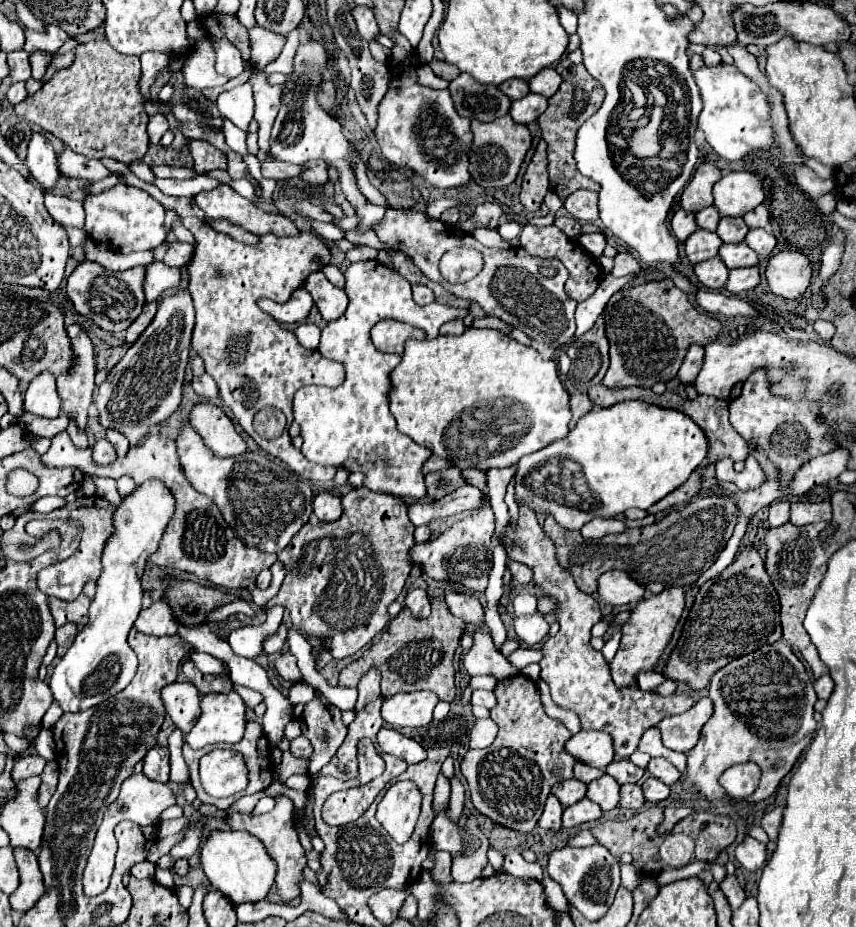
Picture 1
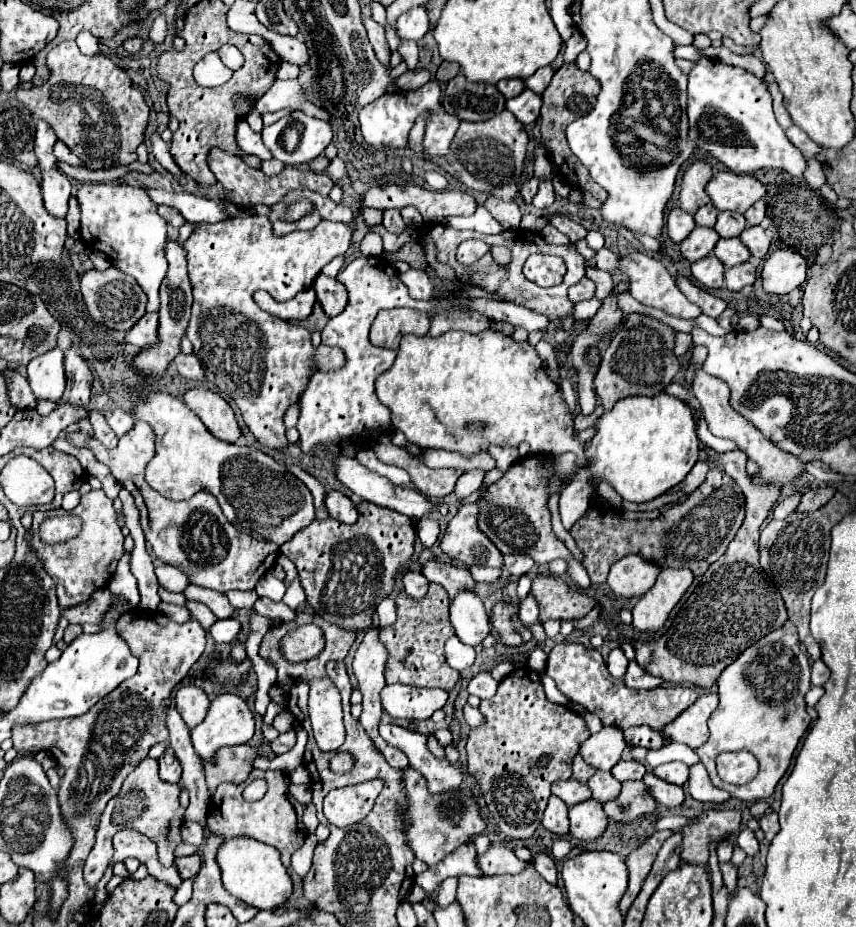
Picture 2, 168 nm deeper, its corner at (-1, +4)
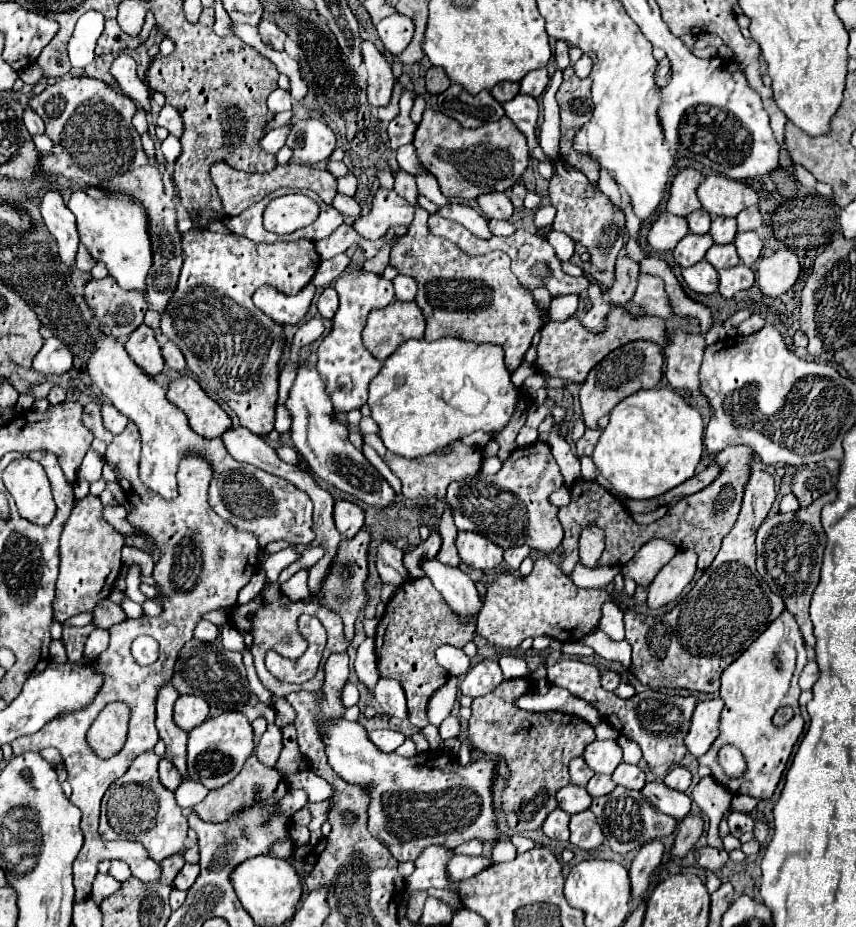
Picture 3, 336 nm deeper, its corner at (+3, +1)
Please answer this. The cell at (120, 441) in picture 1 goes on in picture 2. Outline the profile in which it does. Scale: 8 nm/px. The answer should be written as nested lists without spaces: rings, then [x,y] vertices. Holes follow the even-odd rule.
[[[115,409],[115,411],[109,415],[107,423],[109,423],[109,427],[115,431],[117,437],[123,437],[129,429],[133,429],[135,419],[133,419],[129,413],[125,413],[123,409]]]

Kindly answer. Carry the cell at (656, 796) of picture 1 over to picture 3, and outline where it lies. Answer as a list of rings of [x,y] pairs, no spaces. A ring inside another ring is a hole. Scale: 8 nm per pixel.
[[[653,780],[649,784],[645,784],[643,792],[641,792],[657,810],[661,810],[663,814],[669,814],[677,820],[685,818],[691,810],[691,798],[683,792],[671,790],[667,788],[661,780]]]

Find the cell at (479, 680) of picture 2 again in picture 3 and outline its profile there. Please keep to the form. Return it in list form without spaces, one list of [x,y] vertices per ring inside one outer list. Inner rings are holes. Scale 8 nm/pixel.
[[[481,660],[469,668],[469,672],[463,676],[459,690],[465,696],[477,698],[493,692],[503,682],[501,668],[495,660]]]

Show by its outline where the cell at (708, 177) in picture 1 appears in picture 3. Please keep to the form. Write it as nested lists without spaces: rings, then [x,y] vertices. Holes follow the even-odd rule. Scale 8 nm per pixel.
[[[693,168],[681,170],[671,184],[667,210],[675,216],[689,216],[691,212],[699,210],[701,204],[695,194],[699,182],[701,182],[701,172],[693,170]]]

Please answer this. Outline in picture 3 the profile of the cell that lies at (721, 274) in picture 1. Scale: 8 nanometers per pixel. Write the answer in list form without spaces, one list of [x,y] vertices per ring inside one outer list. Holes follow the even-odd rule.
[[[701,260],[699,264],[685,268],[683,278],[685,278],[687,286],[697,294],[713,294],[719,286],[717,270],[707,260]]]

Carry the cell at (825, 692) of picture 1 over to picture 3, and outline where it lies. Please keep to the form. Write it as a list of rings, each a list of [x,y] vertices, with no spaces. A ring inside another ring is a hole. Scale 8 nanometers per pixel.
[[[807,662],[807,666],[803,668],[803,672],[801,672],[801,676],[799,676],[799,688],[801,690],[811,690],[813,688],[813,684],[817,682],[817,678],[819,678],[819,666],[817,666],[817,662]]]

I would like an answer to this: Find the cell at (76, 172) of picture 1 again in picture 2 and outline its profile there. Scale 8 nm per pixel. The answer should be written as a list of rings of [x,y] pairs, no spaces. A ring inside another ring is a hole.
[[[158,205],[157,206],[158,213],[161,213],[165,219],[167,219],[167,223],[171,225],[171,227],[181,227],[183,223],[185,223],[185,219],[181,217],[181,213],[177,211],[177,209],[173,209],[173,207],[169,207],[169,205]]]

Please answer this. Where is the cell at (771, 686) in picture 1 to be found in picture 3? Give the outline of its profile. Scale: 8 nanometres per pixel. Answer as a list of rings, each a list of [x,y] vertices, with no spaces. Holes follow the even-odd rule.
[[[783,610],[783,614],[767,626],[767,630],[731,664],[725,668],[721,676],[721,698],[725,700],[725,708],[721,714],[719,736],[707,754],[699,758],[699,764],[705,764],[713,770],[713,778],[721,782],[731,794],[749,794],[755,798],[771,798],[781,774],[787,766],[791,750],[797,738],[803,732],[803,718],[799,714],[799,686],[797,678],[807,664],[807,650],[803,636],[793,620],[793,614]],[[781,706],[791,706],[795,716],[781,728],[773,726],[771,718]],[[725,746],[737,746],[745,760],[747,768],[741,776],[731,778],[725,776],[721,766],[717,764],[717,752]]]

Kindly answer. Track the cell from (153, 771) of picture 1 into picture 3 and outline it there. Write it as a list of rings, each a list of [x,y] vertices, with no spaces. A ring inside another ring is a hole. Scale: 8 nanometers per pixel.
[[[163,758],[159,764],[159,776],[161,776],[161,784],[169,790],[177,790],[177,786],[183,782],[181,772],[167,758]]]

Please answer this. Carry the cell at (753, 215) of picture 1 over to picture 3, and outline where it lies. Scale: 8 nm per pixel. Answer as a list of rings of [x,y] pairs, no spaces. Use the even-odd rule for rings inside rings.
[[[749,206],[743,212],[739,212],[737,216],[737,230],[745,232],[745,230],[757,230],[761,226],[761,214],[757,206]]]

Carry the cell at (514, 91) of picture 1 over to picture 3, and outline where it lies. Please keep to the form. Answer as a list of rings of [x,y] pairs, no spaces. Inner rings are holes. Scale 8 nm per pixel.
[[[501,82],[501,84],[497,84],[493,90],[491,90],[491,94],[493,94],[493,98],[497,100],[497,102],[509,102],[509,100],[513,100],[517,94],[519,94],[519,84],[515,84],[515,82]]]

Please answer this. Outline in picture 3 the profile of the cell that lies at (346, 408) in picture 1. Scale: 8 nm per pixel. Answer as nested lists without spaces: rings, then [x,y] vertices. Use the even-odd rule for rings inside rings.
[[[349,272],[339,276],[335,290],[339,294],[339,310],[333,316],[333,330],[327,334],[317,350],[317,370],[327,384],[327,394],[333,400],[335,412],[347,414],[367,402],[369,382],[379,374],[383,362],[373,358],[361,342],[361,332],[367,322],[367,314],[375,308],[385,308],[395,300],[391,280],[371,272]]]

